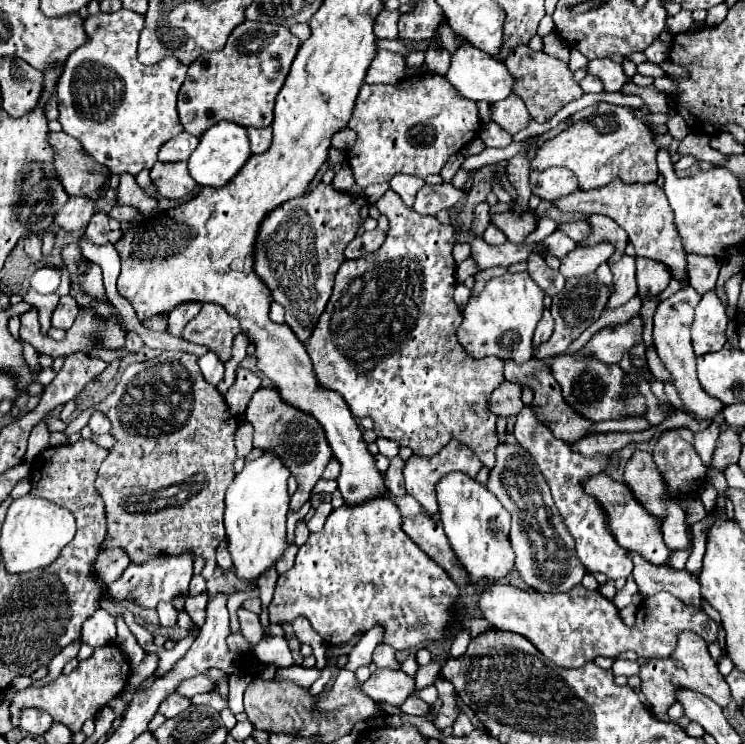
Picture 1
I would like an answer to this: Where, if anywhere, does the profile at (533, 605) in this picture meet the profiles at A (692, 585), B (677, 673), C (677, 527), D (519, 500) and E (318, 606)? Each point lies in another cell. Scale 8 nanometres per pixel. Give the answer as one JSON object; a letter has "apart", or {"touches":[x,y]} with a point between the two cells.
{"A":{"touches":[674,596]},"B":{"touches":[676,644]},"C":"apart","D":{"touches":[555,592]},"E":{"touches":[489,621]}}

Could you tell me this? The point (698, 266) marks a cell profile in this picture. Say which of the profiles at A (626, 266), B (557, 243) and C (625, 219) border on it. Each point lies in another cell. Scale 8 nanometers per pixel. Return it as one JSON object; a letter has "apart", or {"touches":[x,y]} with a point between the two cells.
{"A":"apart","B":"apart","C":{"touches":[686,266]}}

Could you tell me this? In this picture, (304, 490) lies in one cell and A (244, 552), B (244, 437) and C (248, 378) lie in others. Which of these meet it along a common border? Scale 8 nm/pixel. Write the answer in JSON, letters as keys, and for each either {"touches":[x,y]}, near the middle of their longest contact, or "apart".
{"A":{"touches":[280,460]},"B":{"touches":[253,429]},"C":{"touches":[249,401]}}

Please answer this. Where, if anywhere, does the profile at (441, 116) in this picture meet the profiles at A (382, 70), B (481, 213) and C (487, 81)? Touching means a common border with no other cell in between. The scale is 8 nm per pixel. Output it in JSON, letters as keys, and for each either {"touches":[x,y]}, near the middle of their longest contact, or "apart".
{"A":{"touches":[383,83]},"B":"apart","C":{"touches":[457,92]}}

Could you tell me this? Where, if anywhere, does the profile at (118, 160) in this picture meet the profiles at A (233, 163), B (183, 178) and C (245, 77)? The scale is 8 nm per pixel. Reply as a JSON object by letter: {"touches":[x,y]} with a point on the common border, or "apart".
{"A":{"touches":[194,149]},"B":{"touches":[168,162]},"C":{"touches":[177,110]}}

